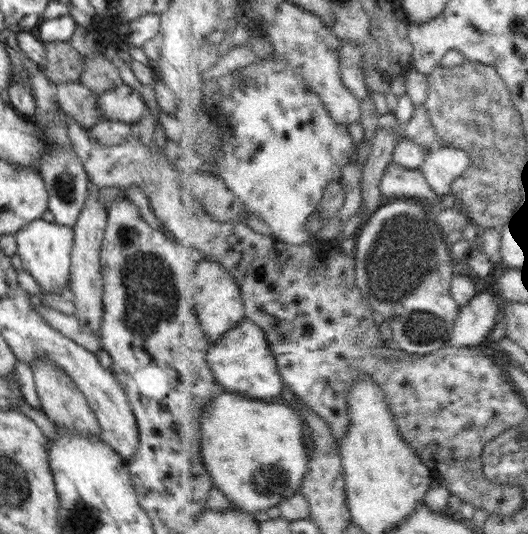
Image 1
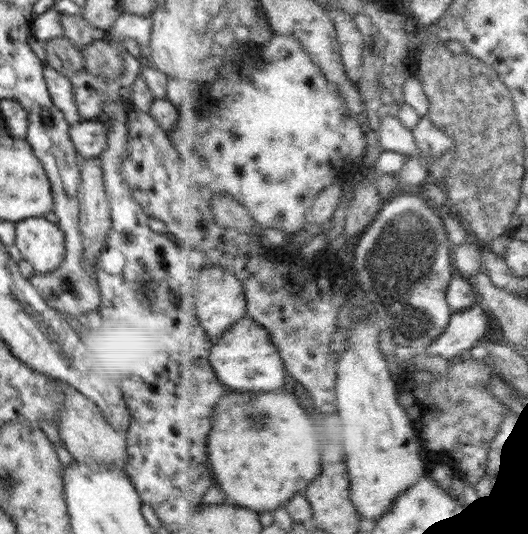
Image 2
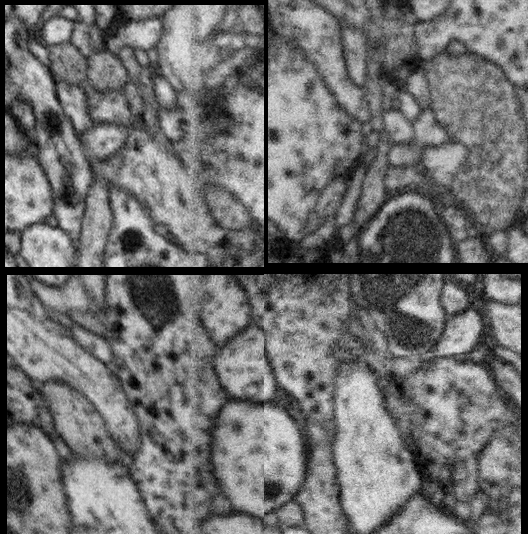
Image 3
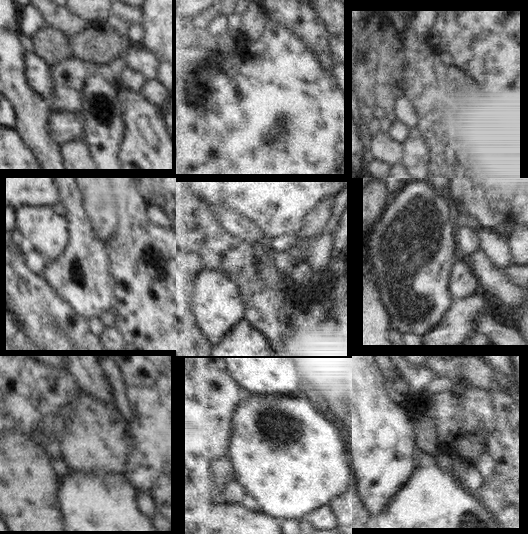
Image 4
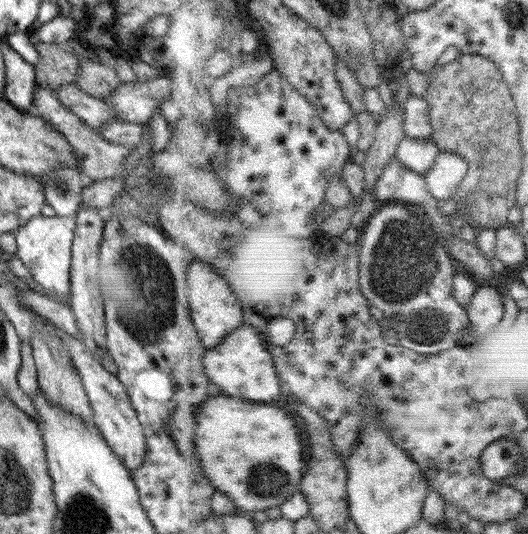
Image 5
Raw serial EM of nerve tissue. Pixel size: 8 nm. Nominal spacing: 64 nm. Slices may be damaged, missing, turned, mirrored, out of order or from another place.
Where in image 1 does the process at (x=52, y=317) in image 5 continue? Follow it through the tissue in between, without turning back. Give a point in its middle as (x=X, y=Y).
(x=69, y=326)

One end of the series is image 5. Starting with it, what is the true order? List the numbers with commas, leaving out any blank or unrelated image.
5, 1, 3, 2, 4

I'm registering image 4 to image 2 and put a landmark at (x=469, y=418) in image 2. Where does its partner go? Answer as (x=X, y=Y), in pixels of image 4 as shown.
(x=465, y=409)

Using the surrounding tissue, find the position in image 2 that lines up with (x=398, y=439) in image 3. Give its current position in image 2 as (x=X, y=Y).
(x=405, y=433)

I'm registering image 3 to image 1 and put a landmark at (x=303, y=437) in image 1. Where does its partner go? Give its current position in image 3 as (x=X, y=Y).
(x=296, y=443)

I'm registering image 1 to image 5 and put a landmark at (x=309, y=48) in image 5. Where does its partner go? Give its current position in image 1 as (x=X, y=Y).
(x=311, y=44)

